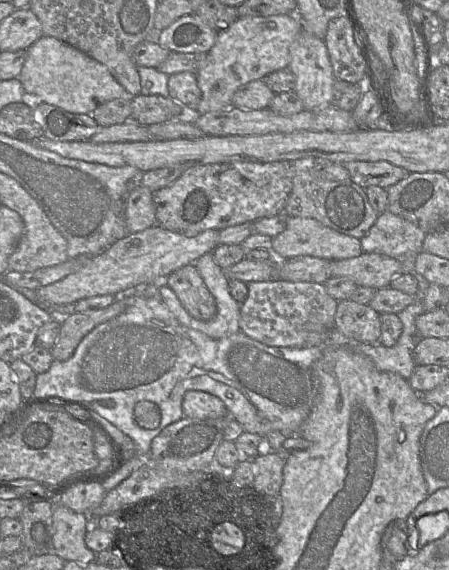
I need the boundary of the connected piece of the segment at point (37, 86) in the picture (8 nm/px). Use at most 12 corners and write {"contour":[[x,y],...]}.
{"contour":[[43,35],[19,80],[29,99],[91,114],[132,99],[106,66]]}

